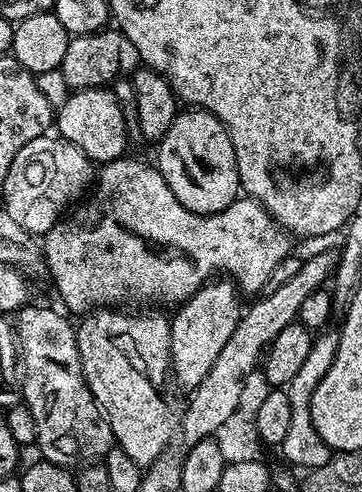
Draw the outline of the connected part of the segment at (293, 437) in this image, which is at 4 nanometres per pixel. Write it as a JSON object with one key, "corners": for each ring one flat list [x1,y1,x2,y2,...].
{"corners":[[328,327,318,334,311,342,311,350,305,359,305,364,297,375,293,375,290,385,286,386,289,395,289,407,293,407,293,420,289,423,289,431,285,435,281,452,295,465,300,465,303,471,310,471,317,467,325,467,333,456,333,450,317,435,317,429,313,427,313,415,311,414,311,400,313,391,317,391,317,383,325,379,325,371,333,363,339,346,339,329]]}

